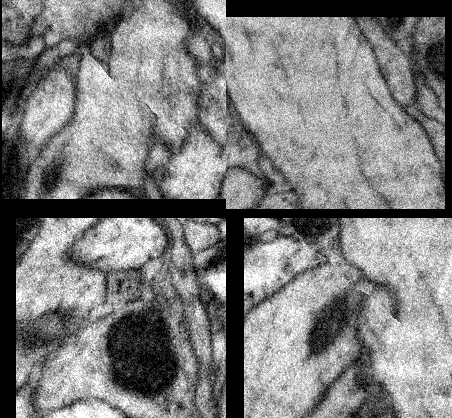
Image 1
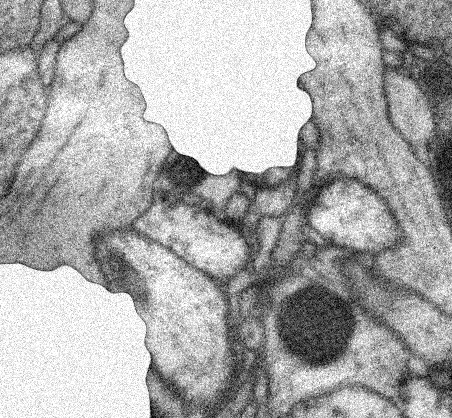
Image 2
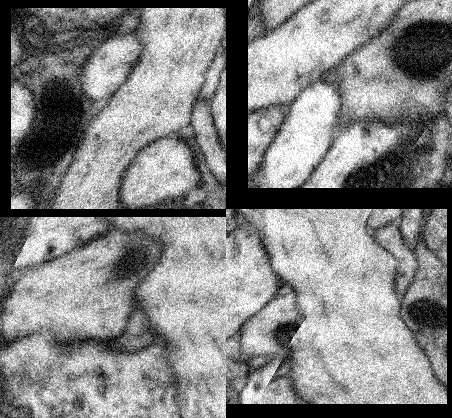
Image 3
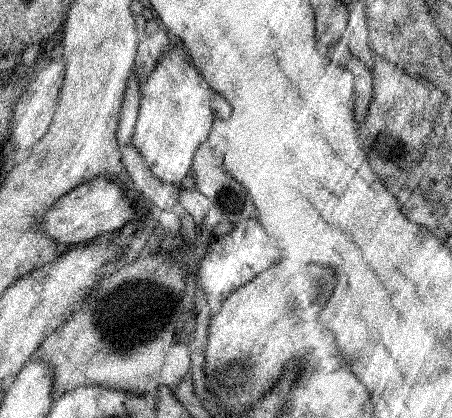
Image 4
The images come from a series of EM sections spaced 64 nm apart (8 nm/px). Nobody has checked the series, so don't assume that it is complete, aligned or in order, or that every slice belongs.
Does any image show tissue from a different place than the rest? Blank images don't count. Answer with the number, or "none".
none

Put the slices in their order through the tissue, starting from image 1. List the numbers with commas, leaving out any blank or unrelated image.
1, 2, 4, 3

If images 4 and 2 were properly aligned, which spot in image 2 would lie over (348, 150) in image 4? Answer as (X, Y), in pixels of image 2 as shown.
(60, 110)

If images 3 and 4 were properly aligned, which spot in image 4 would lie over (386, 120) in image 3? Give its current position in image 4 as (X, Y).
(103, 379)

